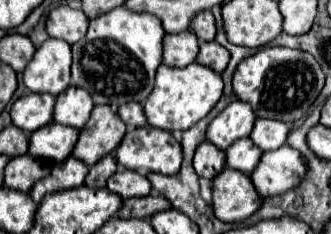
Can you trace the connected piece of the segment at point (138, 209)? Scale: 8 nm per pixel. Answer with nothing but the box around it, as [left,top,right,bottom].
[120,196,172,218]

